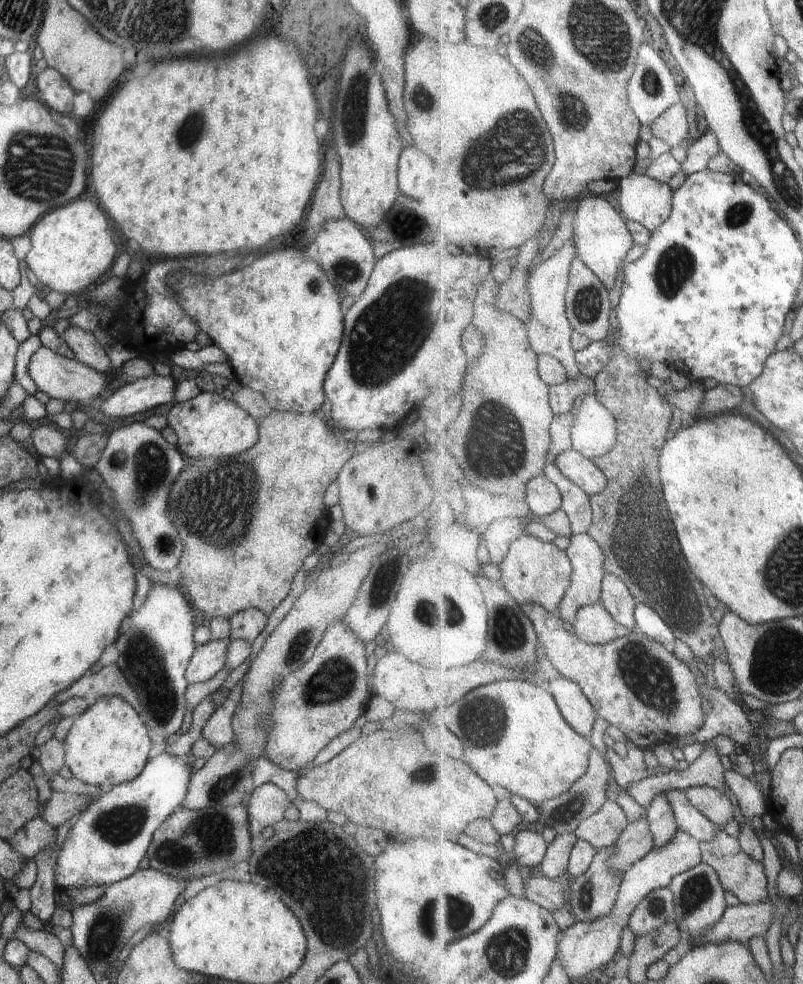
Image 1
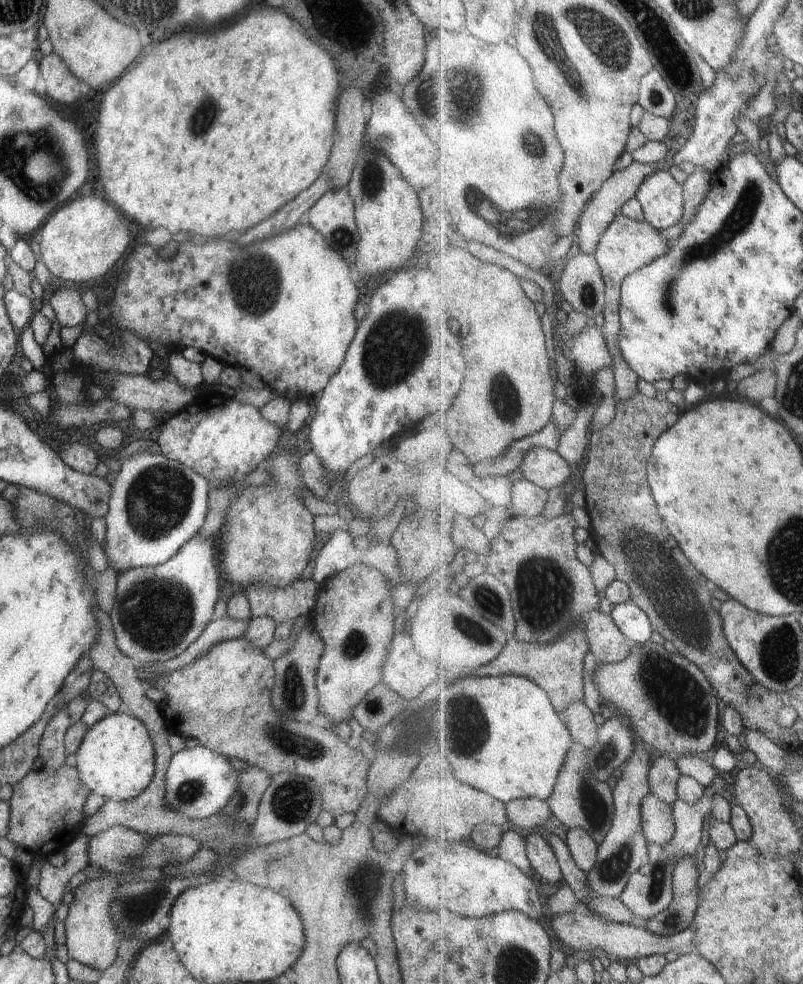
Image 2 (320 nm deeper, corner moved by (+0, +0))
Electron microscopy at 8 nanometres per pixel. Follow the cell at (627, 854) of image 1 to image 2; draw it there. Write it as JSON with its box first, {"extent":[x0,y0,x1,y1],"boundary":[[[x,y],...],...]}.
{"extent":[642,794,676,847],"boundary":[[[655,794],[648,795],[643,800],[642,820],[643,834],[649,845],[665,847],[676,836],[673,808],[659,800]]]}

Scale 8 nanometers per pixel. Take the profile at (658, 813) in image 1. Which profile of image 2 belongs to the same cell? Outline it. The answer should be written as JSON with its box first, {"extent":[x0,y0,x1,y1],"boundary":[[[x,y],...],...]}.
{"extent":[650,753,682,806],"boundary":[[[655,753],[650,767],[650,788],[659,800],[673,806],[678,800],[678,782],[682,777],[673,756]]]}

